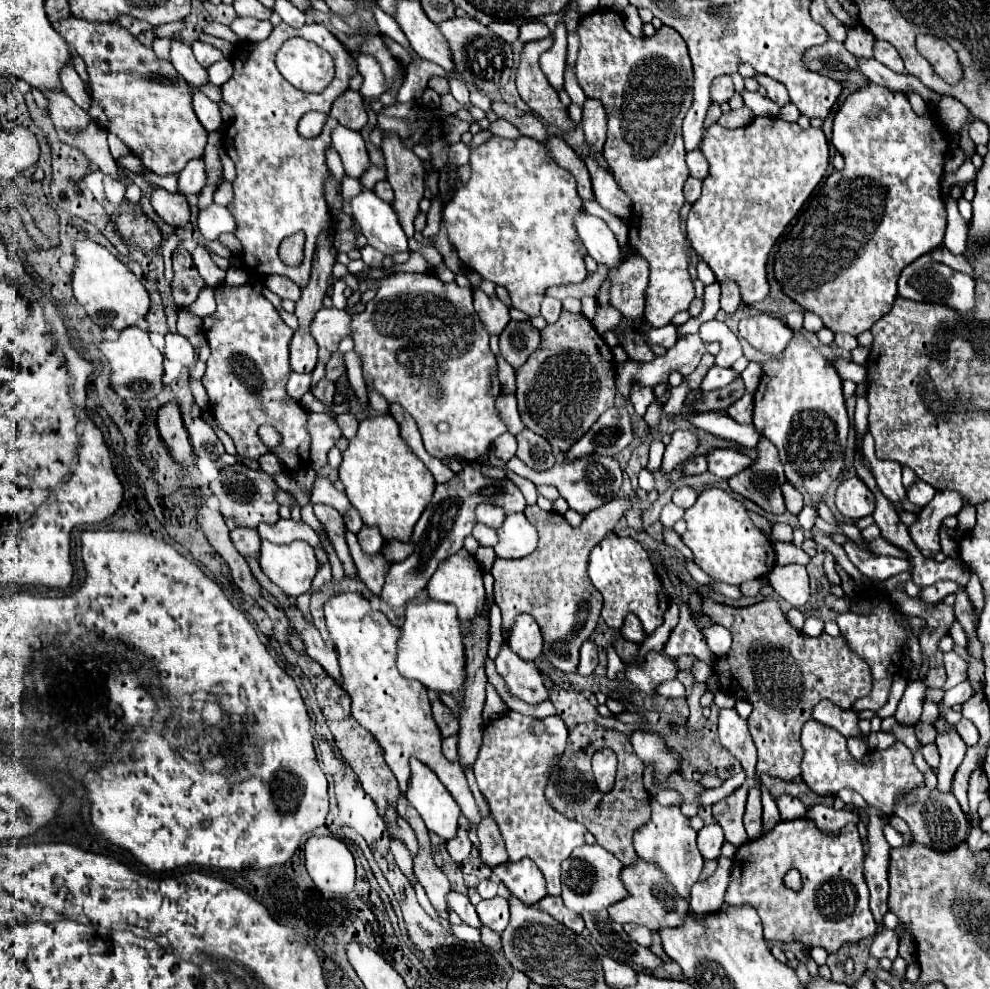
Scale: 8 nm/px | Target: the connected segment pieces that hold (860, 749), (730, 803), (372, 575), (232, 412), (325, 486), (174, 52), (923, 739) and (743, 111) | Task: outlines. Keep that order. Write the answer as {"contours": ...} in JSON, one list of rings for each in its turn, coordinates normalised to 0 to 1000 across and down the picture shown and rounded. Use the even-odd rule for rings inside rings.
{"contours":[[[[860,745],[856,748],[856,755],[860,763],[869,768],[877,759],[877,745],[866,746]]],[[[746,795],[738,805],[720,813],[720,825],[732,841],[732,849],[740,855],[755,851],[755,841],[751,837],[751,821],[755,811],[755,795]]],[[[351,538],[351,550],[355,556],[355,562],[359,566],[359,572],[363,576],[365,588],[379,601],[383,603],[389,590],[389,580],[393,576],[393,568],[389,566],[387,560],[369,560],[361,548],[361,542]]],[[[254,287],[233,291],[223,289],[217,293],[217,303],[217,317],[205,322],[205,338],[213,350],[213,360],[209,364],[211,390],[209,374],[205,390],[211,398],[211,415],[217,419],[221,433],[235,443],[239,459],[245,463],[262,465],[266,459],[276,457],[292,479],[312,473],[312,417],[288,394],[294,378],[292,346],[296,334],[282,322],[276,307],[268,299],[260,297]],[[264,429],[274,429],[282,435],[286,447],[280,453],[270,453],[262,445],[260,433]]],[[[319,480],[312,510],[314,512],[317,510],[330,510],[330,512],[336,512],[340,518],[348,520],[348,516],[353,512],[353,506],[351,506],[348,497],[338,495],[338,491],[334,489],[332,484]]],[[[173,40],[173,65],[179,69],[179,73],[195,87],[195,89],[203,89],[207,85],[211,85],[211,77],[209,71],[197,61],[195,53],[193,53],[193,44],[189,42],[181,42],[181,40]]],[[[924,732],[924,742],[926,742],[926,748],[934,754],[936,752],[936,748],[944,748],[944,744],[946,744],[946,738],[944,738],[944,734],[942,732]]],[[[751,107],[746,111],[738,111],[736,115],[728,115],[724,125],[728,125],[730,129],[748,129],[755,127],[759,121],[761,121],[761,113],[755,107]]]]}

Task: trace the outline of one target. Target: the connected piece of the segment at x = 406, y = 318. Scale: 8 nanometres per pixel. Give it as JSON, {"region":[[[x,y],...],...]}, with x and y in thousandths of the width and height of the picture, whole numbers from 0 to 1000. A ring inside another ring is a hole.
{"region":[[[401,275],[401,277],[395,277],[387,283],[371,283],[373,291],[381,289],[381,299],[371,307],[371,313],[369,317],[357,317],[357,344],[359,344],[359,354],[365,358],[367,362],[367,374],[369,378],[377,384],[377,392],[389,400],[391,406],[401,406],[405,408],[421,427],[423,431],[423,437],[427,441],[427,449],[429,449],[429,455],[439,461],[439,463],[449,463],[449,461],[458,461],[458,463],[464,463],[464,465],[470,465],[470,467],[480,467],[484,465],[486,461],[494,459],[496,455],[496,449],[502,441],[506,441],[508,437],[512,437],[512,431],[510,427],[506,425],[502,413],[500,413],[500,404],[502,400],[506,398],[504,394],[504,382],[502,382],[502,364],[500,364],[500,358],[496,356],[494,352],[494,336],[490,334],[488,326],[484,324],[482,315],[478,313],[478,303],[476,303],[476,291],[464,291],[460,285],[445,285],[439,277],[409,277],[409,275]],[[445,396],[445,400],[441,402],[439,398]],[[443,427],[452,427],[454,429],[454,437],[445,439],[441,435],[441,429]]]}

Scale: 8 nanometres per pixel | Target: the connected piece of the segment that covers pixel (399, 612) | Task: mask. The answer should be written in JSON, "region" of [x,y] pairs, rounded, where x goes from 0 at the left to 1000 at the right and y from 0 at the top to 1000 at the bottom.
{"region":[[[385,609],[385,619],[393,625],[393,629],[397,629],[399,633],[407,633],[409,629],[409,615],[411,613],[393,613],[389,609]]]}

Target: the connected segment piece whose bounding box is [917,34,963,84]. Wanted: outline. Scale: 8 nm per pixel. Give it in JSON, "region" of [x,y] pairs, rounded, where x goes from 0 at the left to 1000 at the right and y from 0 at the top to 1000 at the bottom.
{"region":[[[936,34],[928,36],[926,51],[955,83],[963,85],[973,79],[973,67],[969,63],[967,55],[961,51],[961,47],[955,40],[948,40],[948,38],[942,38]]]}

